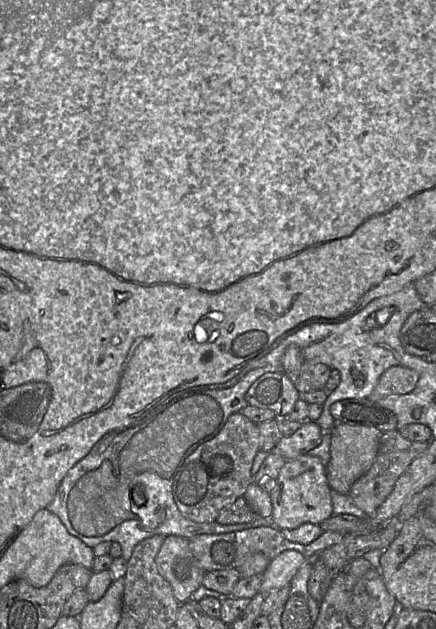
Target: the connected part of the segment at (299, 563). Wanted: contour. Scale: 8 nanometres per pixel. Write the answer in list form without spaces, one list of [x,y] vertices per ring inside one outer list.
[[[286,550],[273,558],[264,572],[260,593],[266,595],[290,584],[297,571],[307,563],[307,558],[298,551]]]

